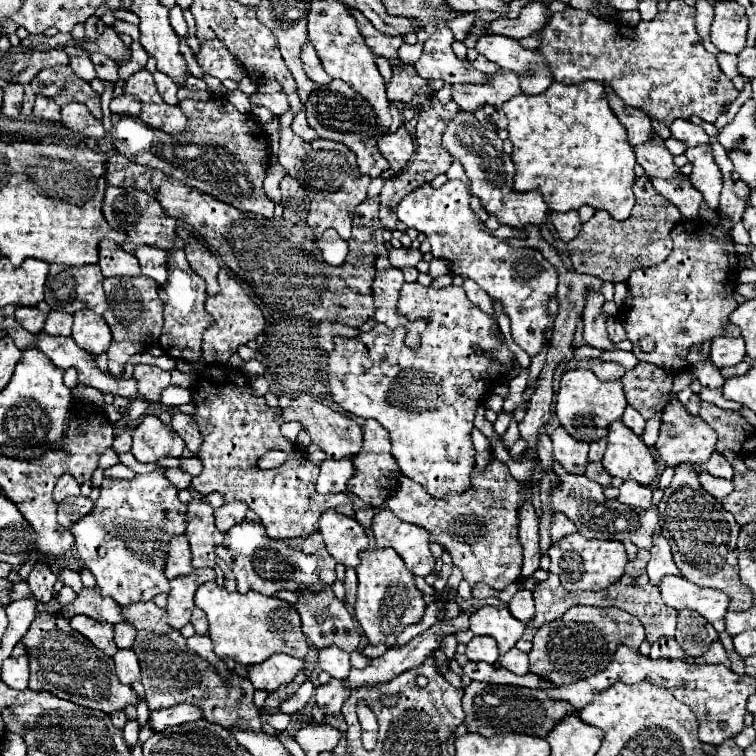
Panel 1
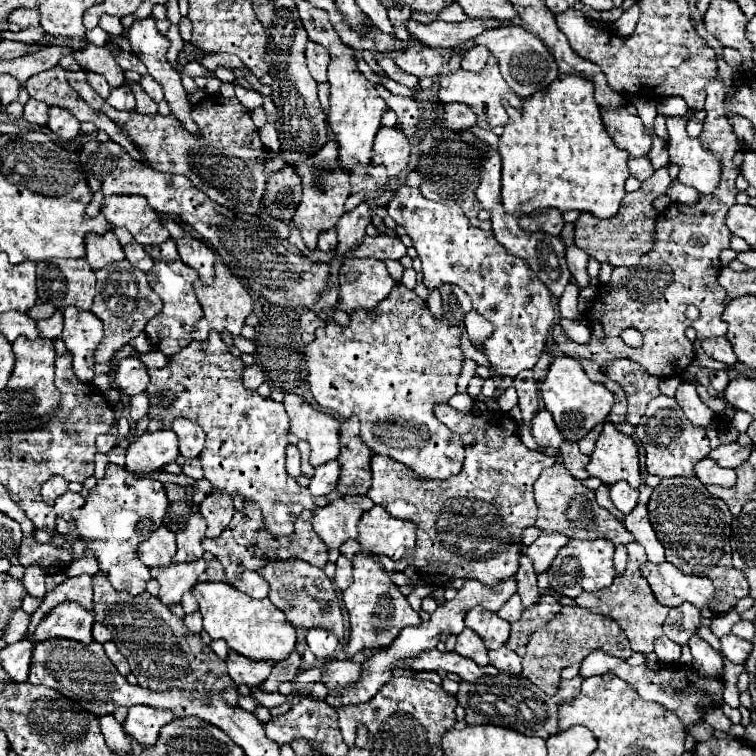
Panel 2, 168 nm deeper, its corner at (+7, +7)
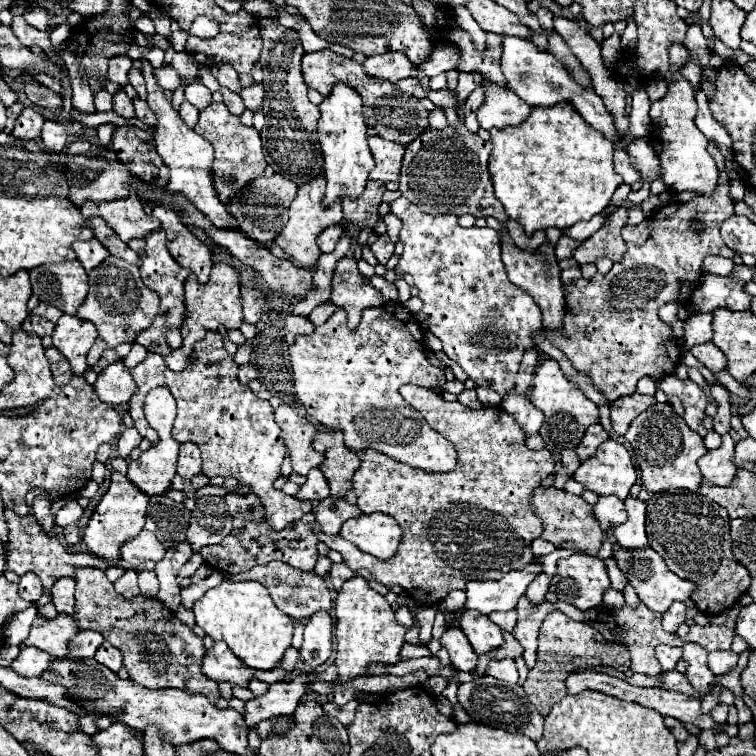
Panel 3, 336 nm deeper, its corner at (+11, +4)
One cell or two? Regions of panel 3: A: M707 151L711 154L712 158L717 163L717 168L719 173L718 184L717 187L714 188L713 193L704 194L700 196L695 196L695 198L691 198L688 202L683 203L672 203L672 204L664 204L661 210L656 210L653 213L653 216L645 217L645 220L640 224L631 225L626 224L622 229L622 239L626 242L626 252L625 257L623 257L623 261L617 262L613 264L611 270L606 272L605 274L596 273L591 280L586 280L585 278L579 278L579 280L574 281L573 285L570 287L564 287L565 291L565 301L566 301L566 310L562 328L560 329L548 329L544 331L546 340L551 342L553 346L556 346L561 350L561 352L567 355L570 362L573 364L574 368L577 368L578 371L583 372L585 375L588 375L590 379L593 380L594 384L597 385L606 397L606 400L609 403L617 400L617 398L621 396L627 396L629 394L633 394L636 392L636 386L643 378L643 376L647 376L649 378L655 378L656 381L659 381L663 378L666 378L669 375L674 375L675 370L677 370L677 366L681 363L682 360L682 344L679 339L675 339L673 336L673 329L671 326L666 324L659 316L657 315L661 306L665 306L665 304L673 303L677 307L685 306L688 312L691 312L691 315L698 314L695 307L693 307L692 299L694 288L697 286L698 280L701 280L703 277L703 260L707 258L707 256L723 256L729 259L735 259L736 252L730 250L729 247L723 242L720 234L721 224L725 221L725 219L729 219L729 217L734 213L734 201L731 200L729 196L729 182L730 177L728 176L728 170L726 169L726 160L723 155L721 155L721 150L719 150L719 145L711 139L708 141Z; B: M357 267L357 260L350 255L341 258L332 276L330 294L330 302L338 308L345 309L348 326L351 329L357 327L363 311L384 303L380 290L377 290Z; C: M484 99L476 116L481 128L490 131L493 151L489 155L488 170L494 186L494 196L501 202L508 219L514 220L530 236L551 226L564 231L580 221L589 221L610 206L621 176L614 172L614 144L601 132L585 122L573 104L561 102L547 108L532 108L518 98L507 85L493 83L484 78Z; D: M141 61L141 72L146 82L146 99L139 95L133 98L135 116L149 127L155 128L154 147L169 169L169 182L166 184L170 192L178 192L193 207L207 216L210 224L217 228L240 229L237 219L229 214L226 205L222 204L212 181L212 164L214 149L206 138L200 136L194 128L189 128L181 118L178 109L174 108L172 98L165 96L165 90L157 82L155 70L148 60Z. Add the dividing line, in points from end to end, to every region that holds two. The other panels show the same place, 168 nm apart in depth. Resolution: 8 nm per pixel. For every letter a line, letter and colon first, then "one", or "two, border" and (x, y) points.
A: one
B: one
C: two, border (532, 108), (525, 119), (516, 125), (506, 125), (499, 128), (492, 127), (489, 130)
D: two, border (146, 99), (155, 116), (154, 126)

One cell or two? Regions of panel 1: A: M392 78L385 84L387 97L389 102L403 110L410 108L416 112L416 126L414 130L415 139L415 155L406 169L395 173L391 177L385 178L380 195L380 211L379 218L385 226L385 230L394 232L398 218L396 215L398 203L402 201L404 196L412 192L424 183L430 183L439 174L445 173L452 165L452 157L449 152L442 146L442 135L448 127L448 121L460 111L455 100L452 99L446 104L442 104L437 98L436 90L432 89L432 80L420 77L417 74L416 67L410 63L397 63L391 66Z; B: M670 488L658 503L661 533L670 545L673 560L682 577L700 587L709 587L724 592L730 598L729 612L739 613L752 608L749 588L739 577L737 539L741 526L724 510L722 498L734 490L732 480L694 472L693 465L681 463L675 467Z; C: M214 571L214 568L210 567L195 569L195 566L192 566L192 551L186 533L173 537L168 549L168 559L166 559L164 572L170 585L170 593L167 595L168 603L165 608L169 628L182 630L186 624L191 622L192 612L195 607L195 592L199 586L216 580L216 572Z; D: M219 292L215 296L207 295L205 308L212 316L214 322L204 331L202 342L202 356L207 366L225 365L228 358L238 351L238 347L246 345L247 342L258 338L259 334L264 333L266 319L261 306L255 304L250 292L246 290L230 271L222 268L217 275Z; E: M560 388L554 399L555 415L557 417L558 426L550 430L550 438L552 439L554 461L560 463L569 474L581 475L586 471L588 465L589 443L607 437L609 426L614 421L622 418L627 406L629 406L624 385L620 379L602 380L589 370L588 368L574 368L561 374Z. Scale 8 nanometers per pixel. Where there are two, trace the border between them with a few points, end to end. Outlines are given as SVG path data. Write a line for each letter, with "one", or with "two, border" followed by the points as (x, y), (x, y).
A: one
B: two, border (698, 475), (697, 480), (699, 484), (720, 501)
C: two, border (194, 568), (187, 574), (176, 575), (168, 580)
D: one
E: two, border (558, 425), (560, 424), (575, 439), (588, 443)

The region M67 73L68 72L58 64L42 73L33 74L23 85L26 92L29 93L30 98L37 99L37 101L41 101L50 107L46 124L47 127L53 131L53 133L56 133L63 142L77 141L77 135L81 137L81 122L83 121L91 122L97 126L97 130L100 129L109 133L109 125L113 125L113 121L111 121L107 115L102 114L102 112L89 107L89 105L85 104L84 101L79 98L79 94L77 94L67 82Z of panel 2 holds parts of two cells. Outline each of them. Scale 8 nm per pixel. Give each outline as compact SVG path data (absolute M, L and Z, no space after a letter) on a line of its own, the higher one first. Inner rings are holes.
M58 64L42 73L33 74L23 87L30 98L37 99L50 108L70 111L79 122L91 122L97 126L97 130L109 133L109 125L113 125L113 121L102 112L89 107L79 98L79 94L67 82L67 73Z
M51 107L48 112L47 127L56 133L63 142L77 141L81 137L81 122L70 111Z

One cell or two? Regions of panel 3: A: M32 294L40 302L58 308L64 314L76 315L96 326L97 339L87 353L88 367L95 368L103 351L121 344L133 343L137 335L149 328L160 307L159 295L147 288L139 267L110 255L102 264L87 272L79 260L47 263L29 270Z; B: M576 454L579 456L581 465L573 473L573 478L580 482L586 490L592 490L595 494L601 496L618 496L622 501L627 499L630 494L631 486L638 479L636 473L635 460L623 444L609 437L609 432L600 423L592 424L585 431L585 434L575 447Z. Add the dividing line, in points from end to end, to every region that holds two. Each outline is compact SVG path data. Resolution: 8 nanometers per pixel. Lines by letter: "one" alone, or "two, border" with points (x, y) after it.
A: two, border (88, 272), (88, 291), (84, 301), (75, 312), (76, 314)
B: two, border (610, 438), (607, 438), (588, 458), (581, 462)

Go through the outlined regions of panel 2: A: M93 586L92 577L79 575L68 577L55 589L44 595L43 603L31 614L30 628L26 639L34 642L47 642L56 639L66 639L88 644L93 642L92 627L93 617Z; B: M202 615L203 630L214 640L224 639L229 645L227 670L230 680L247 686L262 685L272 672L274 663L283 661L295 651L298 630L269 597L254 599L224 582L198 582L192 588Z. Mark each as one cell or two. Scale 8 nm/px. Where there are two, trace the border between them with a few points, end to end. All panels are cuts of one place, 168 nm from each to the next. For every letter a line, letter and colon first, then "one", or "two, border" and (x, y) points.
A: two, border (91, 612), (73, 600), (65, 600), (54, 605), (40, 619), (33, 629), (30, 638)
B: two, border (230, 650), (235, 650), (249, 658), (270, 660), (273, 663)

